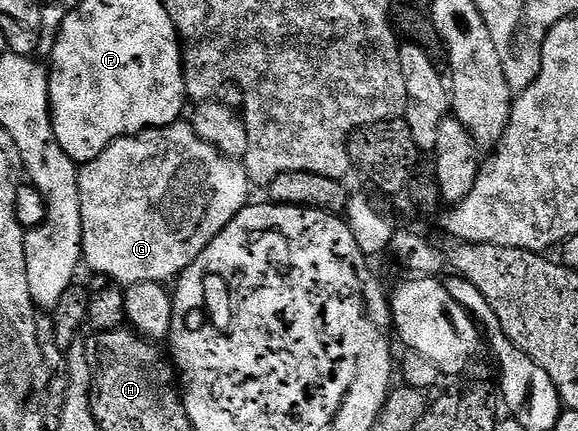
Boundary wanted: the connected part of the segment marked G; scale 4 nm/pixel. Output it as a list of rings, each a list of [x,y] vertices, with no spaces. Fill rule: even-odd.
[[[179,119],[173,125],[166,125],[163,129],[146,129],[143,133],[133,133],[131,137],[116,139],[97,159],[85,162],[79,168],[77,216],[80,218],[82,257],[85,264],[90,264],[92,272],[103,273],[104,276],[111,277],[111,282],[122,287],[144,284],[149,281],[170,283],[206,250],[208,243],[212,243],[212,239],[216,239],[216,235],[220,235],[220,231],[224,231],[222,223],[228,219],[228,215],[220,213],[222,205],[218,205],[218,213],[216,213],[218,217],[212,217],[212,215],[208,215],[208,211],[202,213],[202,209],[206,205],[200,207],[200,201],[198,201],[198,140],[200,138],[202,137],[198,134],[197,128],[191,122],[189,125],[186,119]]]

